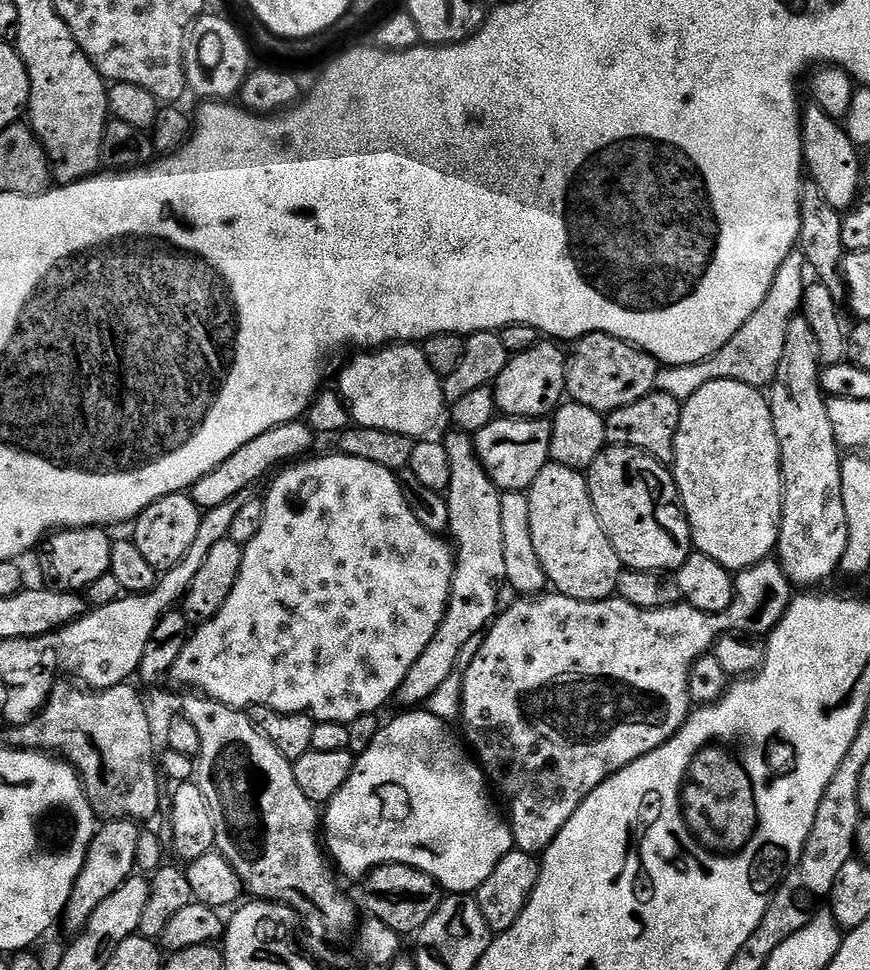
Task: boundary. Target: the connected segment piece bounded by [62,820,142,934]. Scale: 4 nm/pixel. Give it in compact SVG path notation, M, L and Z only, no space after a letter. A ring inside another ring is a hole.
M109 820L99 825L98 831L82 866L82 874L78 874L78 882L68 899L68 907L64 909L62 925L69 934L81 932L90 922L90 914L127 882L128 877L137 871L136 857L138 840L142 831L135 820Z

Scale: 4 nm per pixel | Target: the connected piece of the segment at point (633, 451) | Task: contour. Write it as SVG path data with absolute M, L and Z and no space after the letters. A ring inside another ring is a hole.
M605 447L598 458L586 469L586 479L598 522L610 538L618 554L621 565L634 572L675 573L676 569L692 555L694 545L688 515L684 513L684 504L680 501L680 491L675 475L665 465L652 456L639 452L637 448Z

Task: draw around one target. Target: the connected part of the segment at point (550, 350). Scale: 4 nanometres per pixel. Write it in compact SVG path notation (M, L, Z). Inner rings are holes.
M537 342L530 350L517 352L509 359L494 385L496 406L504 416L548 418L560 407L568 386L568 361L560 348L556 342Z

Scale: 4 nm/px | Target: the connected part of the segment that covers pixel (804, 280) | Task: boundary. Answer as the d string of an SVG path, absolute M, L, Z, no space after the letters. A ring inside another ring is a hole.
M792 251L778 266L778 274L766 294L762 298L762 306L742 322L738 334L719 348L715 354L693 364L674 364L661 366L656 375L655 391L670 394L670 398L678 401L690 399L706 382L733 380L742 382L751 388L767 389L776 380L778 366L782 362L782 350L786 350L786 334L790 330L790 322L801 311L804 303L804 291L810 283L810 269L803 252Z

